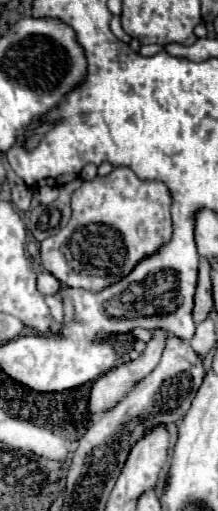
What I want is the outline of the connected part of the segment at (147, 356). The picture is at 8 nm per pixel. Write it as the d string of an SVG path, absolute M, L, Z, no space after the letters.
M155 329L153 339L147 343L147 349L139 355L139 359L129 361L127 365L113 367L93 383L89 397L89 415L103 413L115 407L143 377L147 377L157 367L167 335L169 333L163 329Z

